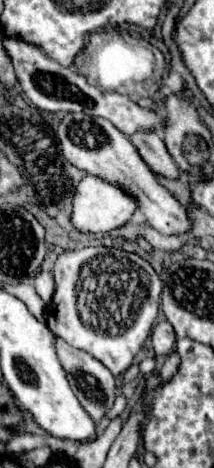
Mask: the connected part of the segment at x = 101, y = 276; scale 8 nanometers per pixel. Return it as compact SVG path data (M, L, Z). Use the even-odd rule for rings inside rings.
M110 247L64 251L54 267L56 293L48 311L50 331L104 363L120 377L134 361L158 317L162 281L148 261Z

